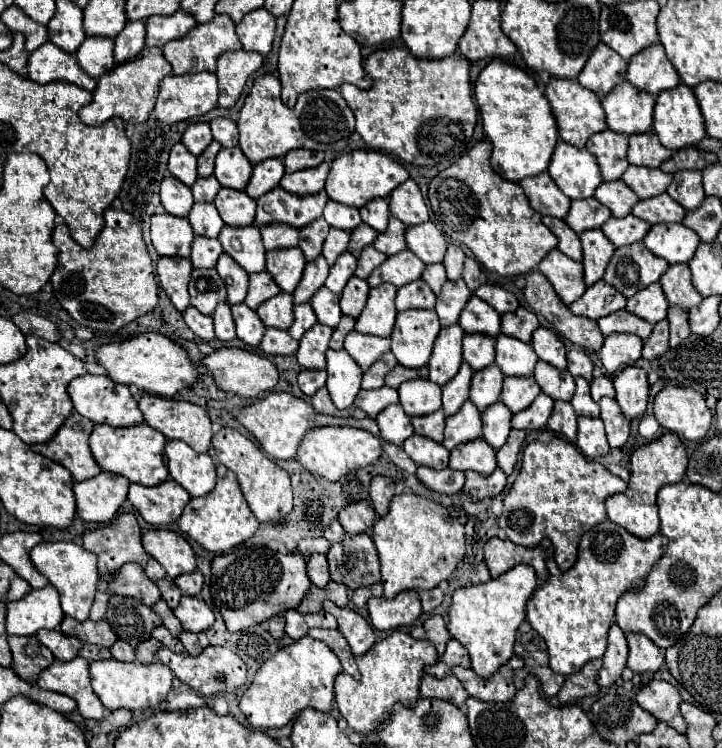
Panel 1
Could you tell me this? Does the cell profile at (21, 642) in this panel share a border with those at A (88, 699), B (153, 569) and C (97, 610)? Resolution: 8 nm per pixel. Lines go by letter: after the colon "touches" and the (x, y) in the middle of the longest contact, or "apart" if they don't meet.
A: touches (43, 670)
B: apart
C: apart

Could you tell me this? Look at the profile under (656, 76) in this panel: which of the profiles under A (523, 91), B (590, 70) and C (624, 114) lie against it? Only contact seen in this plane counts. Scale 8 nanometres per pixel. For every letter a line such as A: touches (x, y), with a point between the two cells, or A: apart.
A: apart
B: touches (626, 71)
C: touches (640, 88)

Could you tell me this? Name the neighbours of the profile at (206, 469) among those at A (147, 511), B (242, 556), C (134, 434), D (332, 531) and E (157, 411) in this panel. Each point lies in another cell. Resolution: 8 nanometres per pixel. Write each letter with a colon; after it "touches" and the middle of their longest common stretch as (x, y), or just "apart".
A: touches (181, 486)
B: apart
C: touches (165, 459)
D: apart
E: touches (188, 445)

